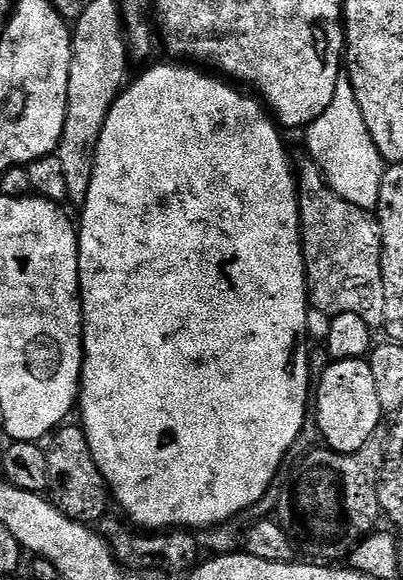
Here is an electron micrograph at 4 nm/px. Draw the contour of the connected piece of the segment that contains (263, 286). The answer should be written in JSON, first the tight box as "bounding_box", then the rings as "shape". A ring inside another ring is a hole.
{"bounding_box":[78,62,310,532],"shape":[[[153,62],[151,65],[145,66],[141,70],[145,71],[136,80],[133,78],[114,101],[114,105],[106,117],[106,125],[102,125],[102,133],[98,137],[98,149],[94,157],[94,173],[90,177],[90,193],[86,193],[86,201],[83,203],[81,210],[84,212],[81,213],[80,219],[78,218],[80,312],[84,315],[84,364],[80,370],[78,415],[80,411],[81,420],[79,419],[79,422],[84,428],[90,445],[90,453],[94,453],[94,461],[102,473],[104,482],[108,485],[115,506],[117,503],[125,511],[123,514],[137,528],[147,529],[149,532],[165,529],[207,529],[215,527],[217,524],[227,524],[234,520],[232,518],[239,511],[241,513],[247,512],[267,493],[268,486],[275,480],[276,475],[280,474],[280,469],[285,463],[288,452],[292,450],[295,439],[302,429],[304,418],[310,410],[308,347],[305,346],[308,339],[306,317],[310,310],[310,300],[308,298],[308,276],[304,270],[304,252],[300,242],[300,193],[294,163],[292,167],[291,161],[288,160],[288,151],[284,148],[284,139],[280,136],[282,134],[281,128],[274,122],[267,106],[255,94],[249,93],[247,90],[241,89],[239,86],[209,73],[207,70],[197,69],[187,62],[168,62],[172,63]]]}

